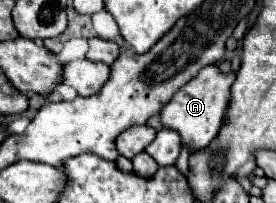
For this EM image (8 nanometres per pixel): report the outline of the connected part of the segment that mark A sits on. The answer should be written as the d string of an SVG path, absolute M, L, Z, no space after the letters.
M205 66L193 80L189 80L183 88L179 88L173 94L173 98L161 108L159 112L161 124L165 128L175 130L181 136L181 146L189 148L191 154L207 148L217 136L229 104L229 92L231 92L233 80L235 80L233 72L221 74L217 66Z

